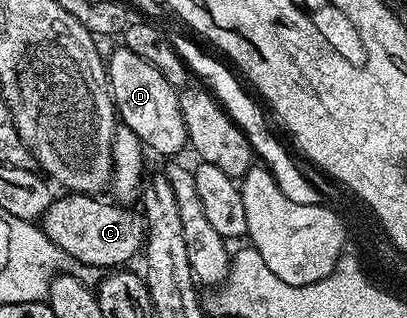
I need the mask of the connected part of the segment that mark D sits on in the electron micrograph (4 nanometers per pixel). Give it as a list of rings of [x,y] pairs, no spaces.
[[[120,46],[112,53],[107,53],[108,89],[112,91],[112,101],[116,103],[119,123],[134,130],[141,144],[149,153],[157,152],[160,156],[175,157],[188,144],[186,122],[182,122],[180,92],[146,58],[134,54],[127,46]]]

